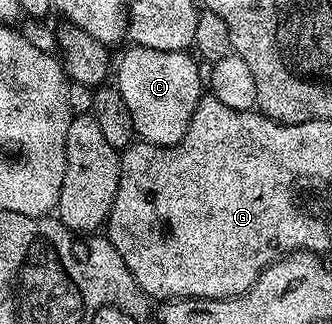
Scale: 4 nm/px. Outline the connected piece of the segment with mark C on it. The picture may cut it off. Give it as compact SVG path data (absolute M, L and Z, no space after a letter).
M141 45L128 47L120 57L120 62L114 65L114 84L126 103L126 111L130 111L133 134L139 140L148 141L151 145L177 145L186 135L190 127L190 119L198 107L202 96L202 73L196 66L197 58L191 52L185 51L154 51Z

